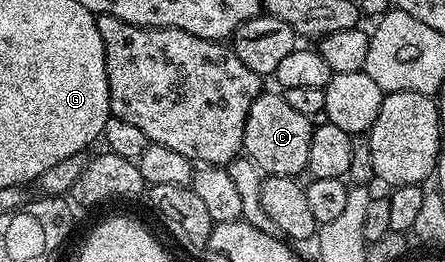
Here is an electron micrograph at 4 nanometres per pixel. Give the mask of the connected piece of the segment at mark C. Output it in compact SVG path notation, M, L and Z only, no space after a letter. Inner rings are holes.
M262 91L247 110L244 155L256 162L265 176L300 177L307 169L307 154L311 151L311 134L315 124L310 117L298 114L285 101L280 91Z

